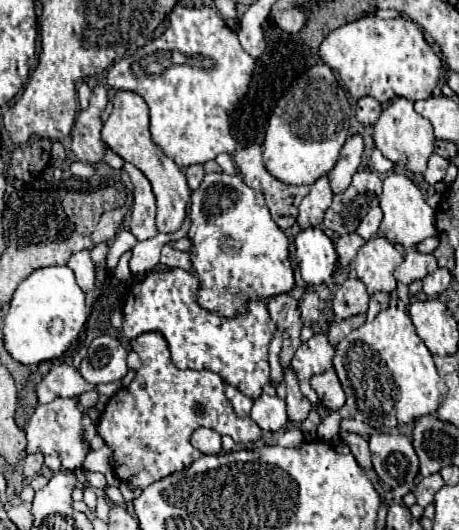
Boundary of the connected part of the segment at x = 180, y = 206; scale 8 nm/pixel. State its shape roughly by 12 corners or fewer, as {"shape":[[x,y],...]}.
{"shape":[[117,90],[101,138],[149,178],[157,230],[177,232],[191,190],[153,144],[149,108]]}

